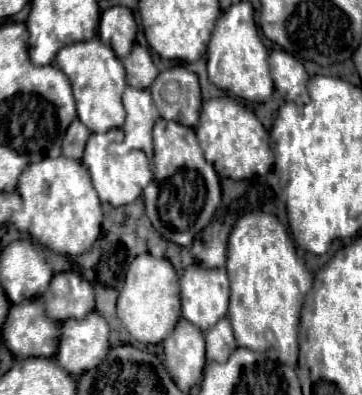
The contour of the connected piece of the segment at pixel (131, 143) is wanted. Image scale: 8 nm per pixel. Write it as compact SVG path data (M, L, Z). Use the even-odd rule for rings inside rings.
M128 86L124 90L122 104L126 108L126 124L122 126L126 134L124 146L128 150L142 150L148 158L152 158L152 128L158 120L158 110L152 102L150 90Z

